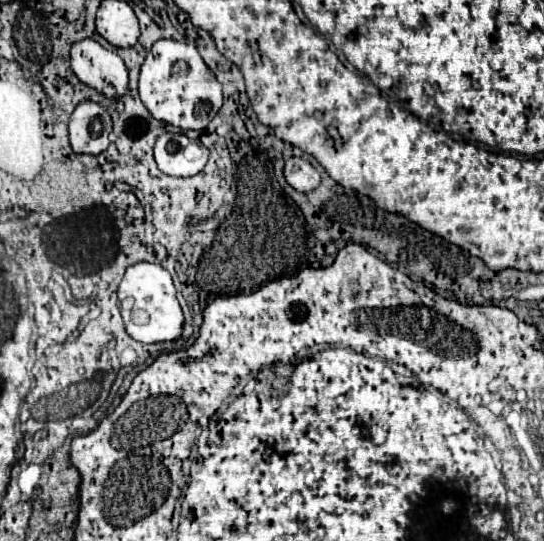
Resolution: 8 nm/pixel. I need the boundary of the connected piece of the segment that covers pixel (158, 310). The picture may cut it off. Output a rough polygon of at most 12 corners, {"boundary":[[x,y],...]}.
{"boundary":[[158,263],[126,269],[118,287],[126,331],[176,341],[184,315]]}

